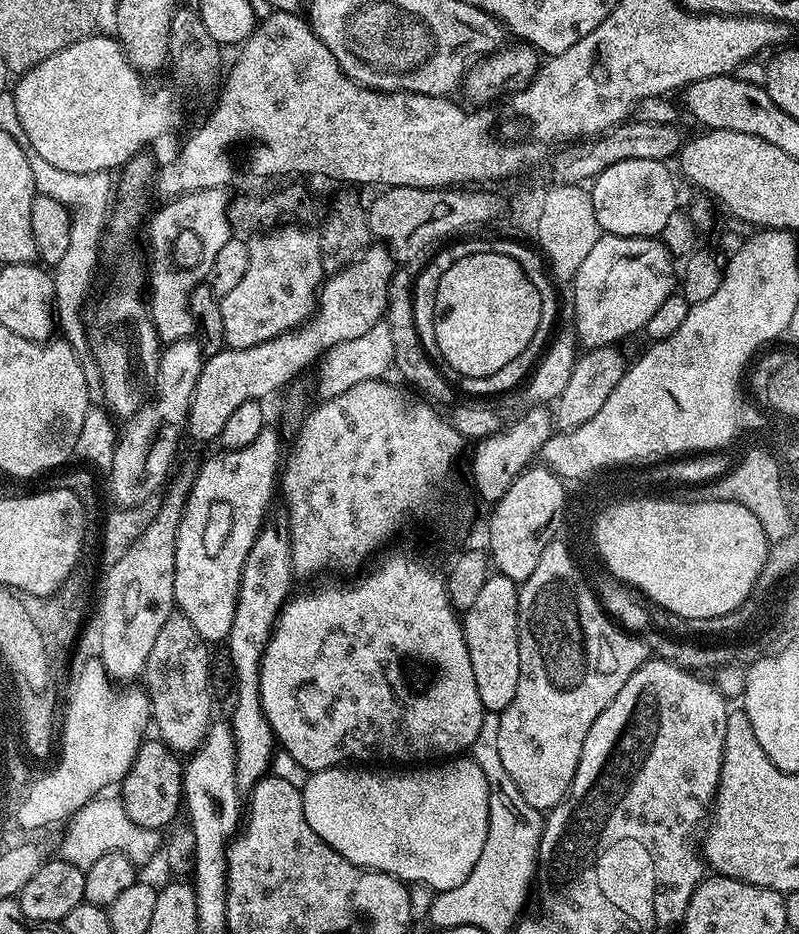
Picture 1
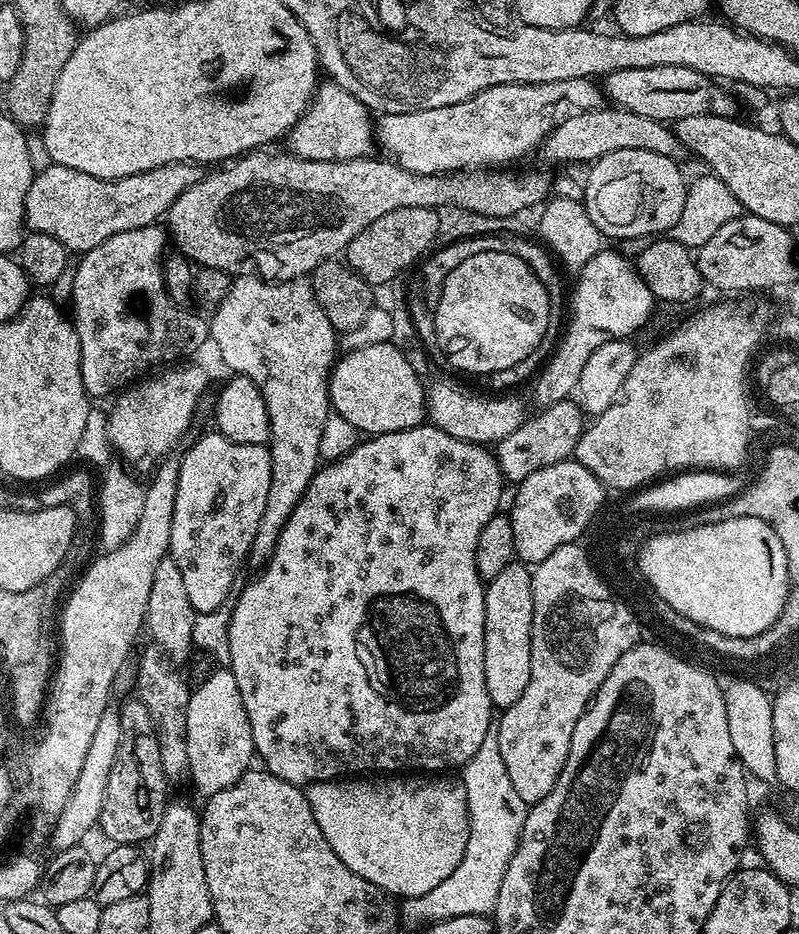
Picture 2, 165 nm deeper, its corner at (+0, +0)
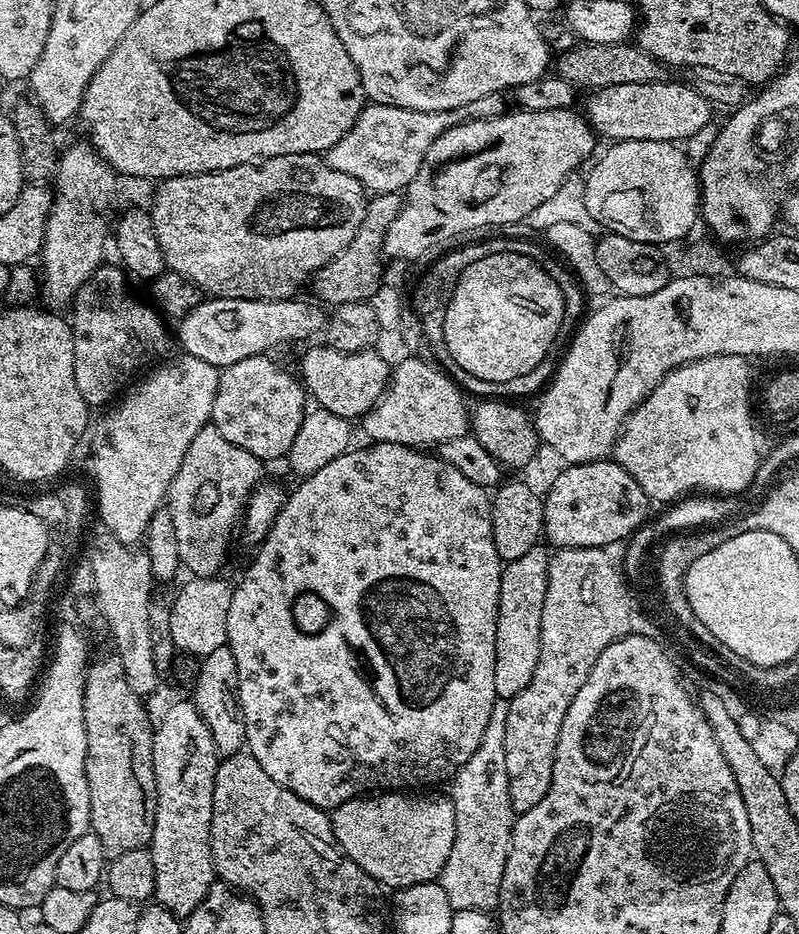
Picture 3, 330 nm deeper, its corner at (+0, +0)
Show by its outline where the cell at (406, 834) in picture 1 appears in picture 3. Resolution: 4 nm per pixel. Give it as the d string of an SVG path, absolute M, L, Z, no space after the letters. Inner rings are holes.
M385 790L379 794L355 796L331 809L332 833L338 846L357 866L366 870L381 886L399 890L418 883L435 881L450 858L454 846L454 806L447 795L416 796L412 790Z

